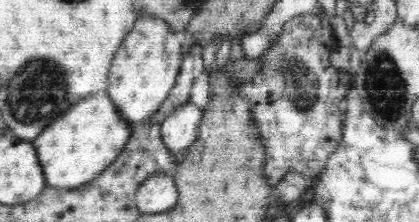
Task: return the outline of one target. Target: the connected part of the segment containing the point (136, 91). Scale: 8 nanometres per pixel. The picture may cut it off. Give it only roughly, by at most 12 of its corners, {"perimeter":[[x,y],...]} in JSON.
{"perimeter":[[141,17],[109,69],[109,99],[130,123],[169,97],[181,35]]}

